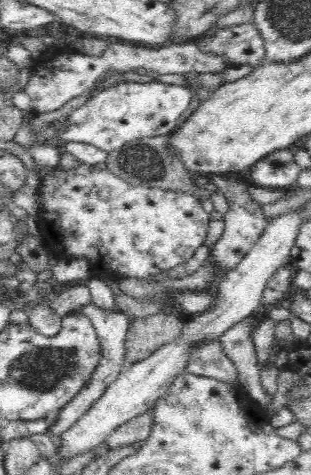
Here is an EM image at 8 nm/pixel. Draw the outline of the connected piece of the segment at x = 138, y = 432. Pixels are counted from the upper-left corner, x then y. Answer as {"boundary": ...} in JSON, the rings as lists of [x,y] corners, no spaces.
{"boundary":[[[153,409],[147,410],[147,412],[139,414],[124,425],[118,426],[117,430],[114,430],[107,437],[107,446],[110,450],[115,450],[115,448],[121,448],[121,446],[142,442],[150,435],[152,426]]]}

